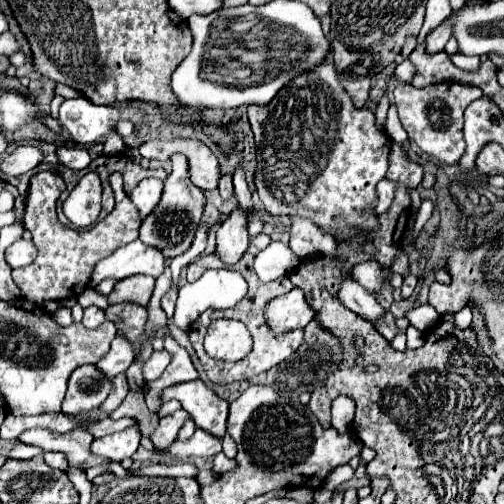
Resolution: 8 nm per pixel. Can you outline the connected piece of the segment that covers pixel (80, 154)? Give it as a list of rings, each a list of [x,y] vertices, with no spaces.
[[[58,147],[58,157],[60,157],[60,161],[66,165],[66,167],[70,167],[70,169],[74,169],[74,171],[80,171],[80,169],[86,169],[88,165],[90,165],[90,155],[88,155],[88,151],[86,149],[68,149],[68,147]]]

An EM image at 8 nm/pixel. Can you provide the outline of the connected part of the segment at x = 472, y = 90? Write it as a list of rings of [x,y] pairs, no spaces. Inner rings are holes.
[[[436,83],[424,89],[416,89],[414,85],[398,85],[394,91],[394,103],[398,107],[398,115],[402,125],[416,145],[436,157],[442,165],[454,165],[466,151],[466,143],[462,137],[462,123],[464,123],[464,109],[482,97],[482,89],[472,85],[460,83]]]

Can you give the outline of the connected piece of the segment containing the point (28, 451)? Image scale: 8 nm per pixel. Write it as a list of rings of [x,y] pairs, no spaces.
[[[16,443],[10,453],[8,453],[8,459],[30,459],[30,457],[36,457],[36,455],[42,455],[44,451],[40,447],[32,447],[32,445],[22,445],[22,443]]]

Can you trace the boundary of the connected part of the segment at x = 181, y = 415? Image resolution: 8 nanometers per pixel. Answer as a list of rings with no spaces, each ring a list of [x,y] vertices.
[[[184,409],[174,411],[172,415],[160,417],[156,431],[150,435],[150,441],[154,443],[154,447],[164,449],[164,445],[170,445],[172,439],[176,439],[176,435],[178,435],[178,431],[186,419],[188,419],[188,413]]]

